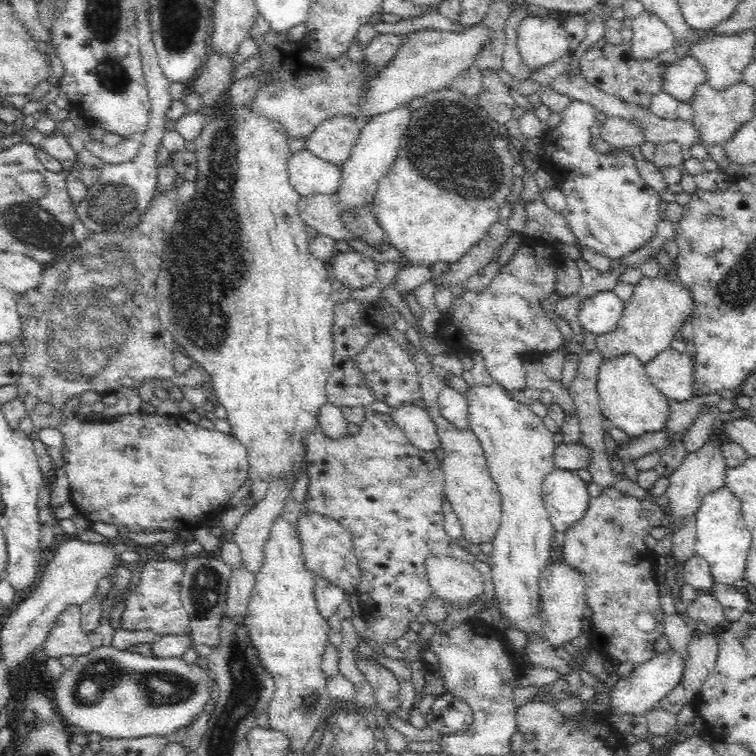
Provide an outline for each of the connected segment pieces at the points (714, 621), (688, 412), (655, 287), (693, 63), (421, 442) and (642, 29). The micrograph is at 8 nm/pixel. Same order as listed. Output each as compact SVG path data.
M714 584L709 589L697 590L697 595L692 602L687 604L686 617L692 620L700 620L713 627L724 621L723 608L716 597Z
M710 394L710 396L692 396L686 400L674 400L667 398L668 414L666 415L665 426L672 431L686 431L688 427L696 420L704 406L712 406L720 402L719 394Z
M658 276L642 278L633 286L632 295L625 302L622 319L616 330L597 335L596 345L602 351L602 358L620 353L632 353L642 363L652 360L661 350L679 337L684 322L694 313L695 299L690 287L678 278Z
M688 56L666 70L664 91L680 102L692 103L698 85L706 81L706 67L696 57Z
M405 403L393 408L390 415L414 446L426 452L441 446L437 428L424 409Z
M644 11L632 21L631 51L640 61L647 61L672 48L675 42L673 30L664 19L650 11Z

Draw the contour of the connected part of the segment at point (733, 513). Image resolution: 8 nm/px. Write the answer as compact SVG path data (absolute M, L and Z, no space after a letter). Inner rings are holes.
M723 486L702 499L694 518L697 534L695 554L709 564L715 585L734 587L736 582L745 579L746 562L753 538L742 516L740 501Z

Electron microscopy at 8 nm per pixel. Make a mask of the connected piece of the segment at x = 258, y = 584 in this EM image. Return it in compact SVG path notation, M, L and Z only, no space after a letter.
M282 513L277 515L263 544L262 562L254 572L255 583L244 617L262 663L276 678L276 694L270 701L267 711L270 717L270 729L284 734L291 743L290 750L294 751L303 749L309 742L329 704L325 685L327 680L320 668L321 656L329 642L330 626L327 619L336 613L338 605L345 600L345 590L324 575L314 576L306 566L304 543L297 526L294 526Z

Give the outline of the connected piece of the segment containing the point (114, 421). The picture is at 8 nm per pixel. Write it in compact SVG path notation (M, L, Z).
M156 414L148 415L122 415L115 416L107 421L98 422L86 420L84 418L70 417L69 415L63 419L62 424L58 426L58 430L63 436L63 459L64 467L68 471L68 480L72 487L72 504L78 509L78 519L83 524L93 523L95 521L106 522L118 526L123 524L126 528L134 532L160 532L172 531L181 532L187 530L192 532L199 525L212 522L219 512L229 503L232 494L236 492L240 486L247 480L249 476L249 462L247 461L247 452L242 443L236 440L232 434L226 435L220 431L213 429L205 429L200 425L189 422L182 415L178 418L162 418Z

